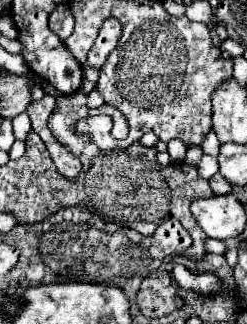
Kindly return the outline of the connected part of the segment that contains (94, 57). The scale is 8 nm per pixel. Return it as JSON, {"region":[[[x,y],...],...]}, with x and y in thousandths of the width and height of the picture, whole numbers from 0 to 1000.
{"region":[[[425,59],[409,77],[409,96],[352,170],[352,201],[377,213],[401,213],[425,194],[441,157],[474,139],[482,114],[490,114],[490,71],[474,59]]]}

